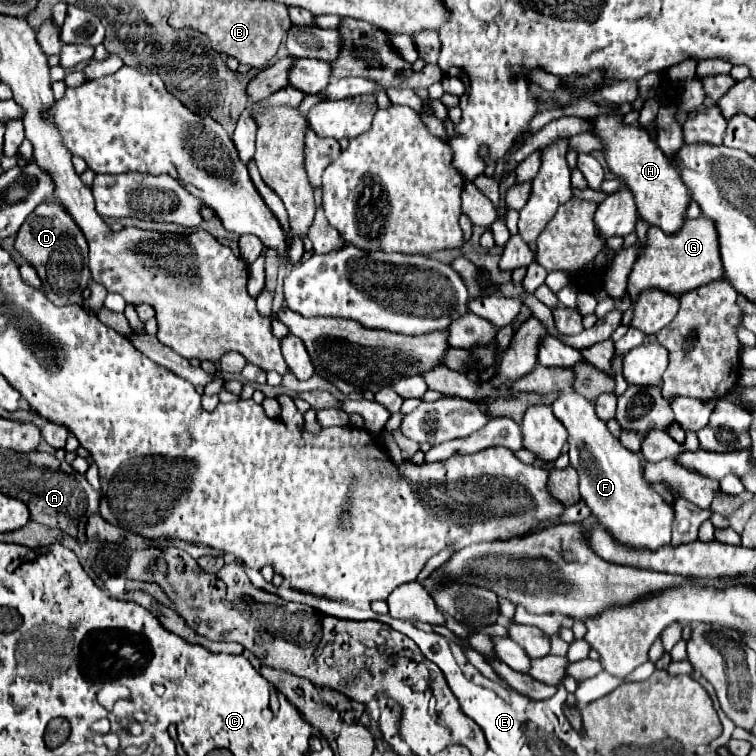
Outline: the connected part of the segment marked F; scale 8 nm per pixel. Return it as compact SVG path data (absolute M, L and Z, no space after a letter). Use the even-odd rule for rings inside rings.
M573 390L561 392L551 406L569 432L569 458L571 466L579 472L581 498L599 518L601 526L605 526L613 538L627 546L655 550L669 544L675 512L639 474L639 454L621 446L605 422L597 418L593 402L581 394Z

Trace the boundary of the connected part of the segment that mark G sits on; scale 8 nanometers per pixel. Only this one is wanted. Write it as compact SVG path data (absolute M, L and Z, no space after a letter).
M701 216L697 220L685 220L681 230L675 234L665 234L659 226L649 226L647 242L639 248L637 260L627 276L627 294L631 296L631 306L623 313L621 324L631 322L633 308L639 300L637 294L647 288L657 288L677 296L717 278L723 278L723 268L717 252L717 230L709 218Z

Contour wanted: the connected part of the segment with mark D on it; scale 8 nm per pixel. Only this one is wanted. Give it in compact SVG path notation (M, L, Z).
M43 202L33 210L33 216L25 220L23 228L15 236L17 252L37 270L43 280L45 294L57 306L65 304L83 304L83 290L87 288L89 274L89 256L87 256L87 240L69 212L57 202Z

